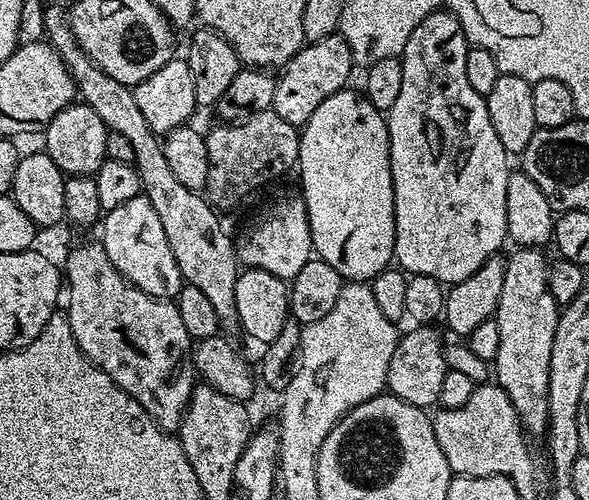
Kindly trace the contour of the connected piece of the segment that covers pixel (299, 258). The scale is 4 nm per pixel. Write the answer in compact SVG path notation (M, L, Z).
M294 195L290 201L277 201L254 225L249 225L236 238L237 259L242 266L250 269L262 269L275 275L281 281L292 282L305 264L311 260L313 240L309 216L305 210L305 202Z

